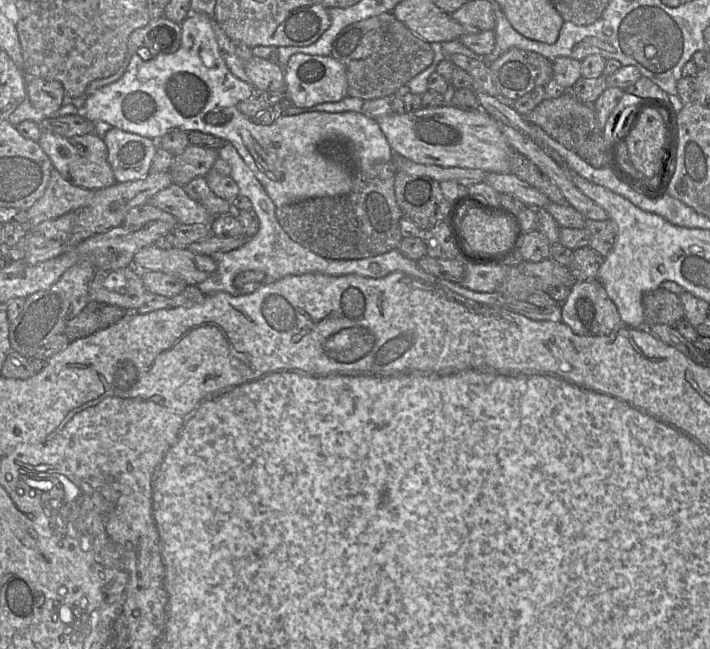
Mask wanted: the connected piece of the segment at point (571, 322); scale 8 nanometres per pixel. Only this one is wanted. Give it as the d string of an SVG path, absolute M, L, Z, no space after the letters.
M597 279L575 281L560 306L561 322L578 335L606 335L623 325Z

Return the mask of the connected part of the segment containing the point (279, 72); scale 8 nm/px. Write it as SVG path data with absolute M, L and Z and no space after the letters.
M253 56L244 63L245 72L253 87L263 91L284 91L284 68L263 58Z

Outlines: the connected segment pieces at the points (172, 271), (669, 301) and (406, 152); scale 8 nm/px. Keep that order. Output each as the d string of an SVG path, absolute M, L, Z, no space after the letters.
M150 245L134 255L133 266L141 272L164 272L187 284L198 285L215 272L217 263L212 256L194 253L186 246L160 249Z
M658 287L642 297L645 325L665 324L672 326L684 317L684 309L677 294Z
M455 106L420 108L400 115L382 115L376 122L395 154L416 163L440 167L480 169L486 173L510 173L512 148L506 141L498 122L483 109L462 110Z

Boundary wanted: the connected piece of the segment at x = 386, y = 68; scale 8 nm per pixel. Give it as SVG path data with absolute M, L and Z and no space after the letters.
M392 13L361 20L345 27L333 42L331 54L346 70L347 96L371 100L394 95L433 61L432 45L414 34Z

